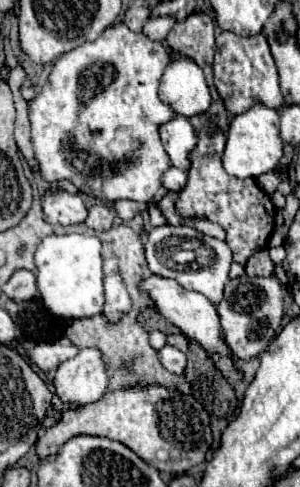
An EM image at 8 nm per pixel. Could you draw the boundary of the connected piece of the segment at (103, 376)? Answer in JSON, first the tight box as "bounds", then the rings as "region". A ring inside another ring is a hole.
{"bounds":[54,348,108,406],"region":[[[82,348],[74,358],[62,362],[54,374],[54,388],[62,402],[84,406],[106,394],[108,374],[100,350]]]}

